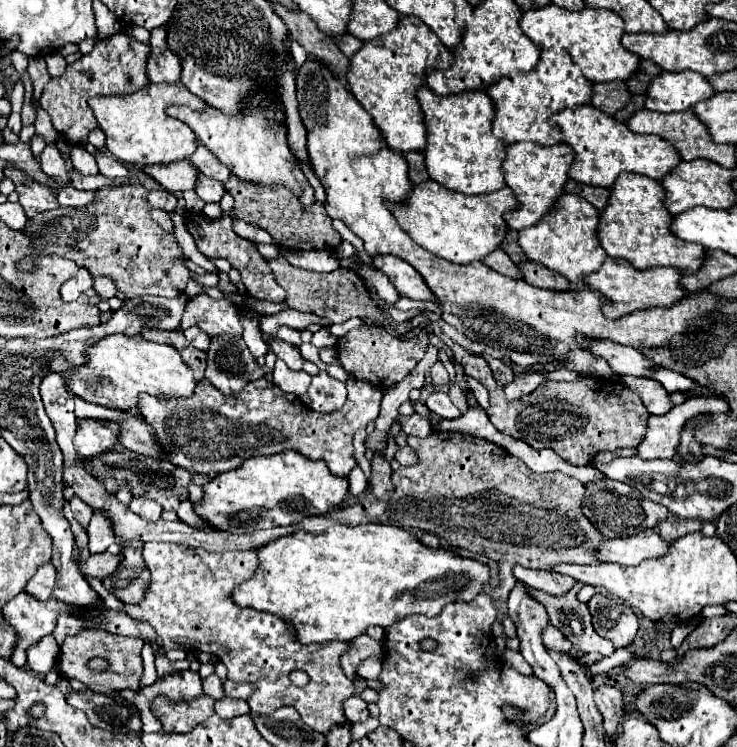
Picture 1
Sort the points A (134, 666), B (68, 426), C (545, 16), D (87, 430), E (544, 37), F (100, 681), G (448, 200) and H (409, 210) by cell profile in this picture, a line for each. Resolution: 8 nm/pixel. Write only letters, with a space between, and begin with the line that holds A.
A F
B
C E
D
G H

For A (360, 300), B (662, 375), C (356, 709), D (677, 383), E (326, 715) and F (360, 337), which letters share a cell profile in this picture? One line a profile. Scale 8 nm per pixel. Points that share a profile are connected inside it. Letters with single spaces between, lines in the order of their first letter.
A
B D
C
E
F

